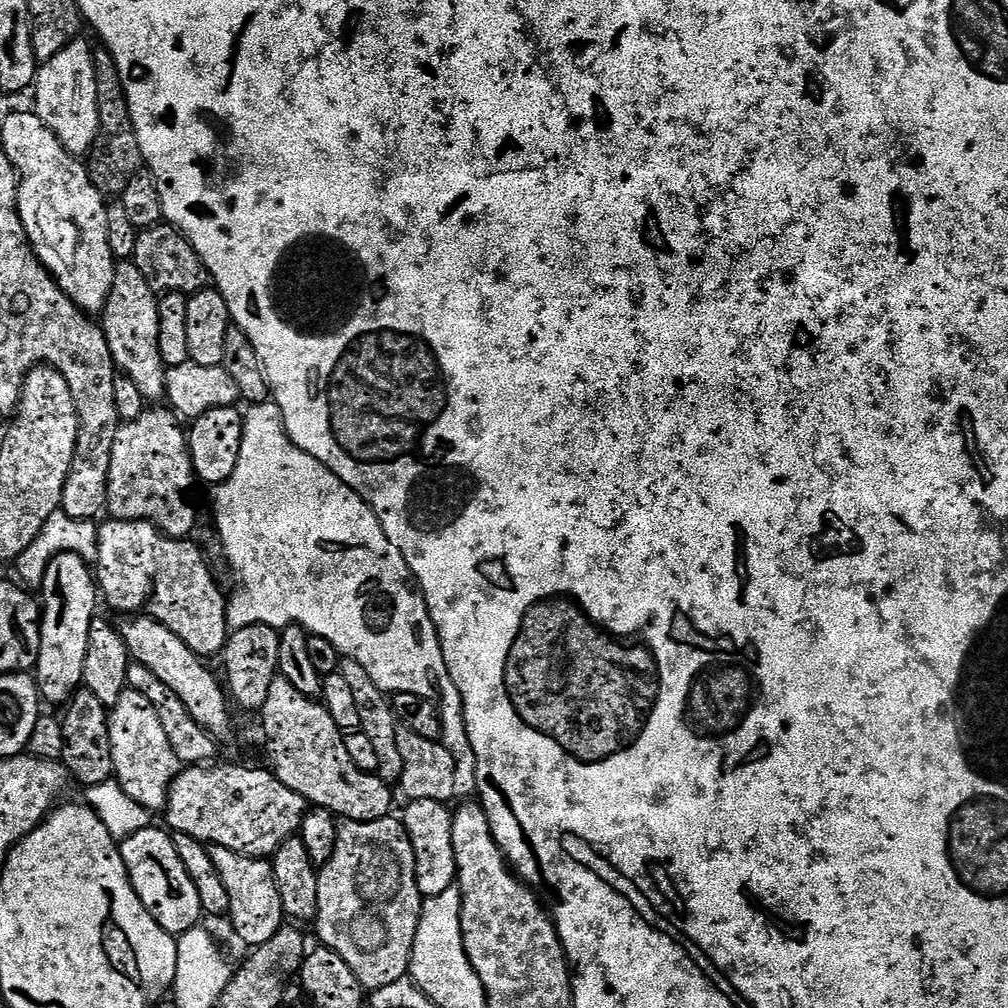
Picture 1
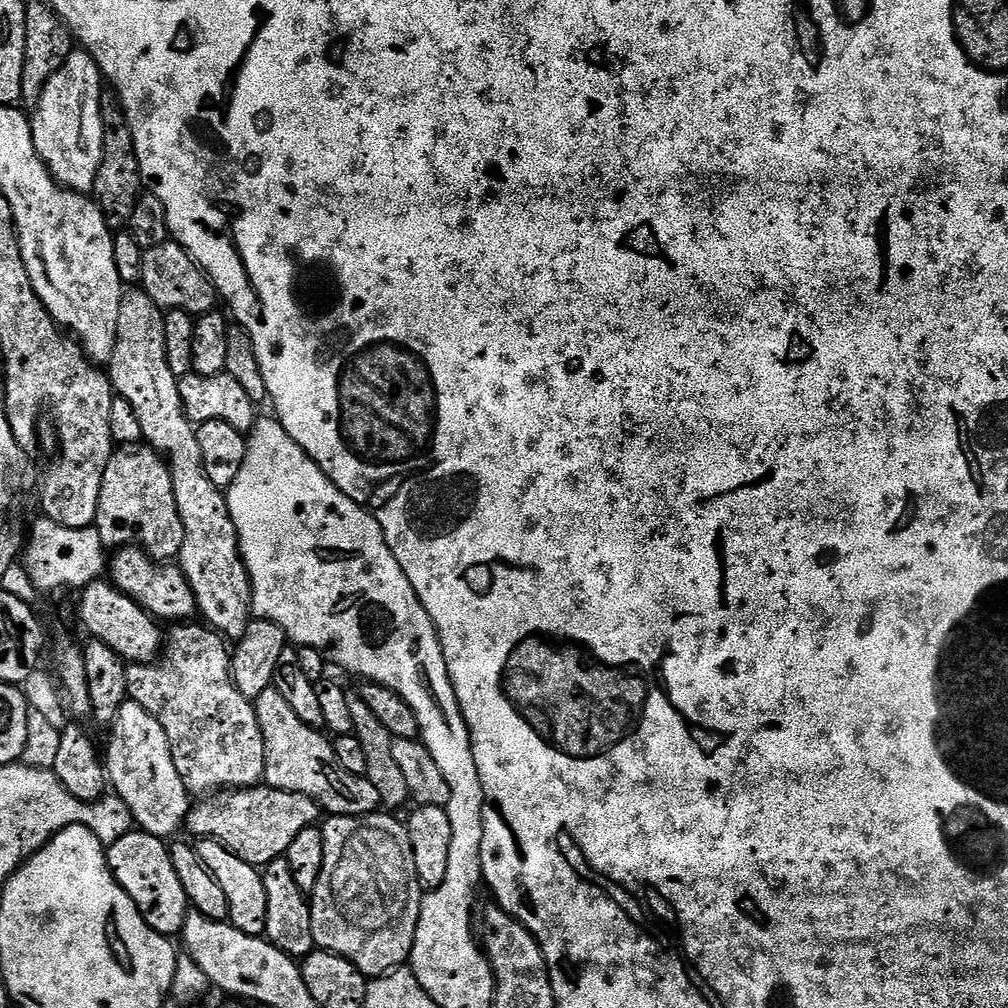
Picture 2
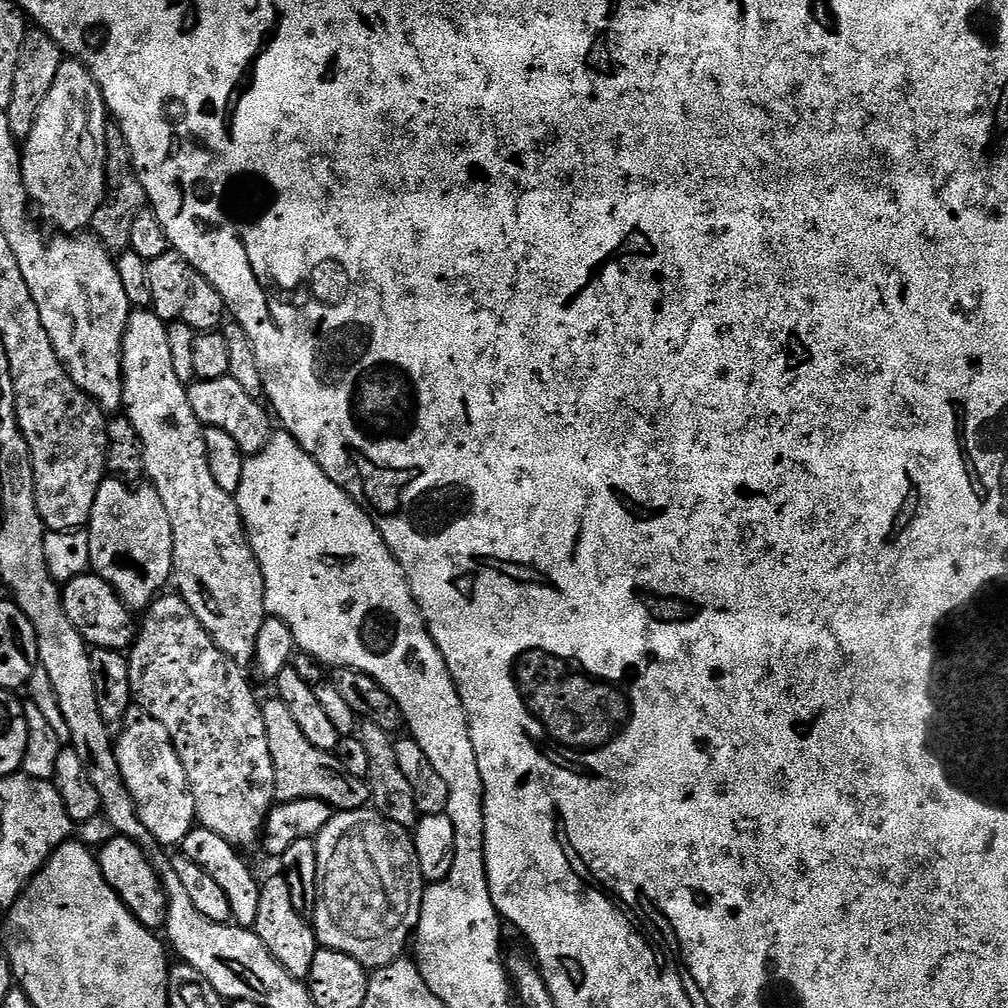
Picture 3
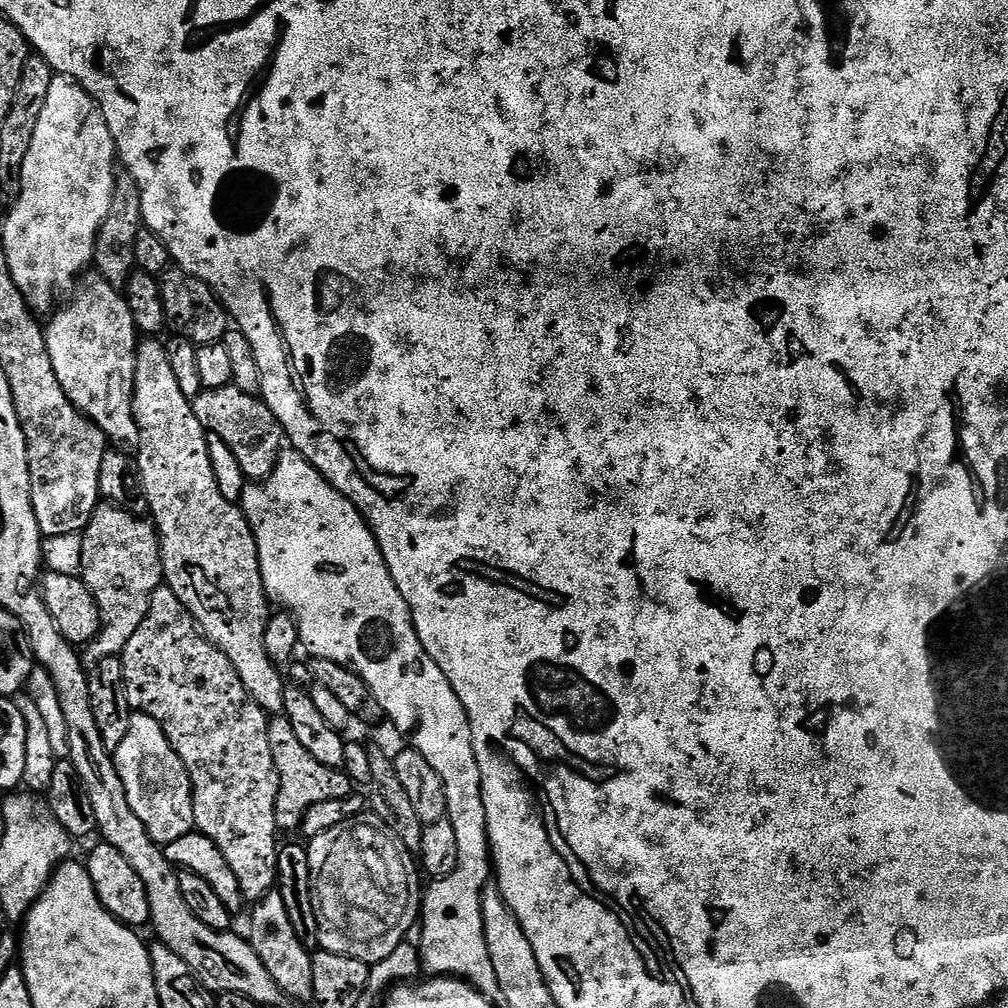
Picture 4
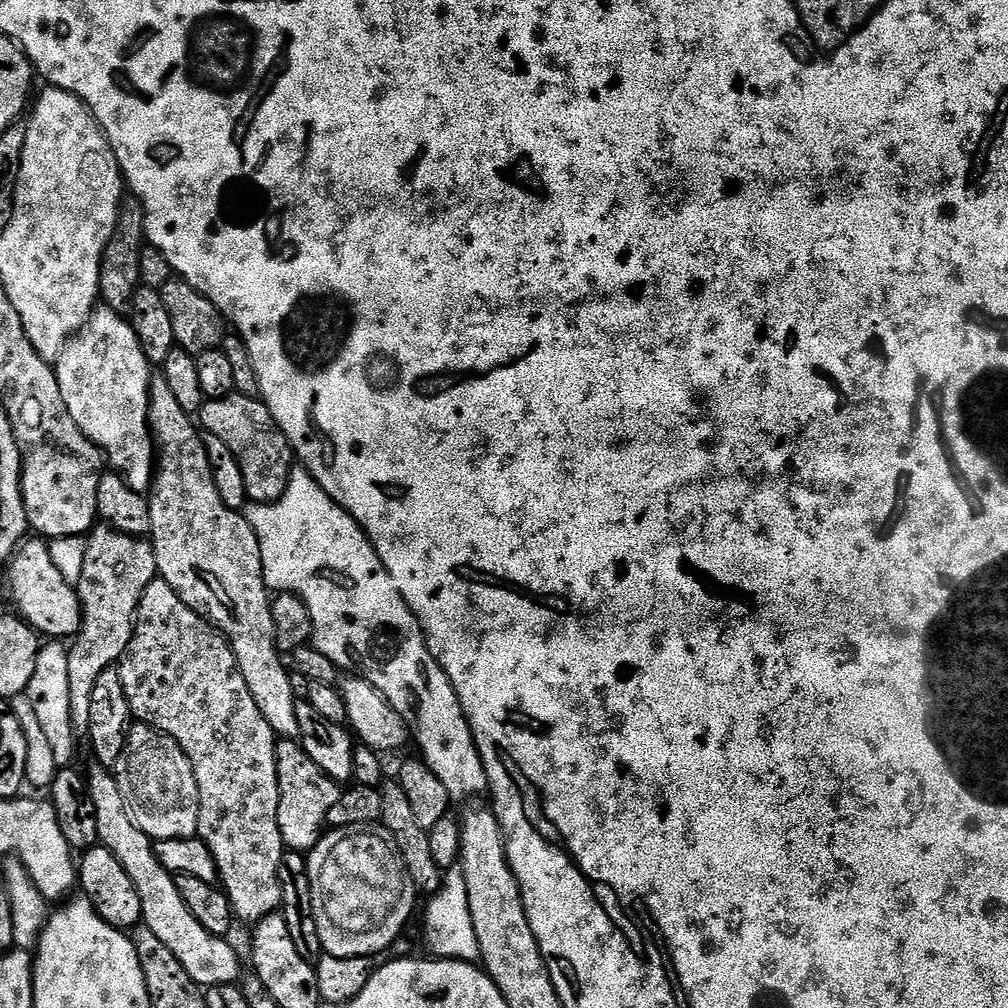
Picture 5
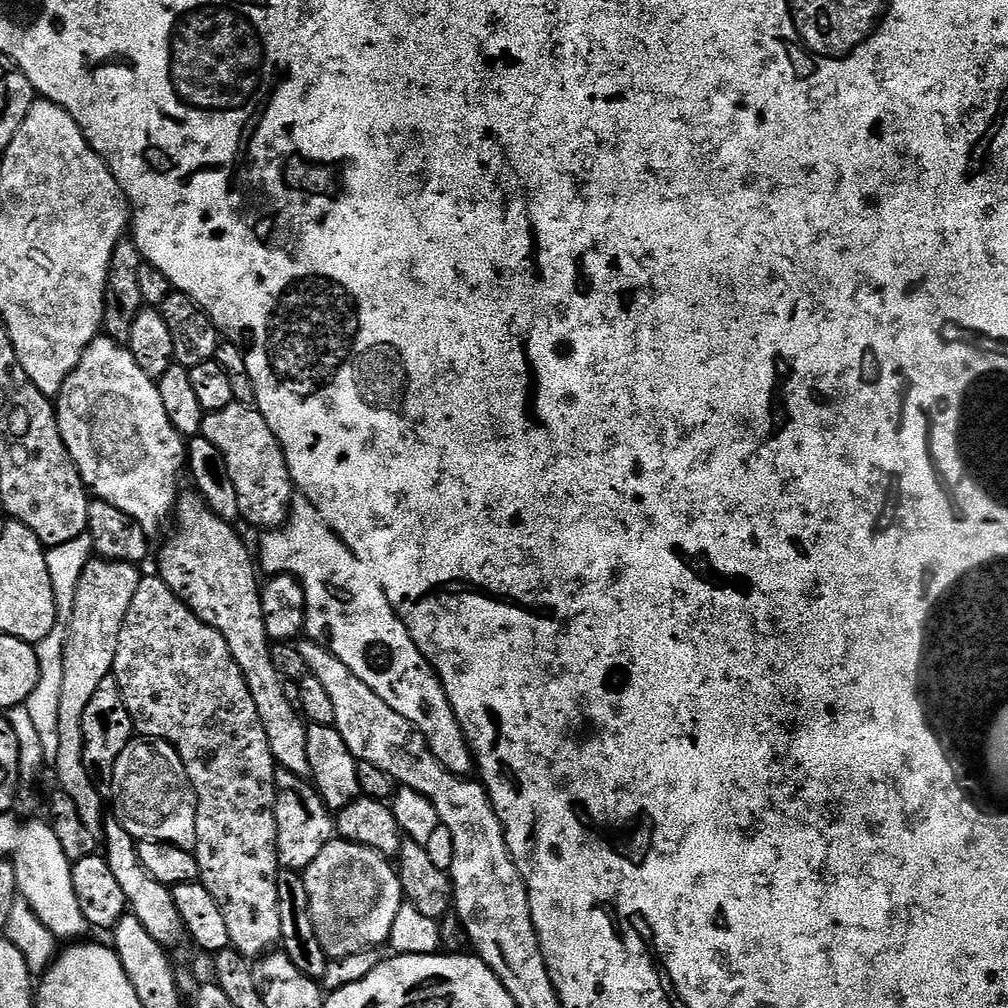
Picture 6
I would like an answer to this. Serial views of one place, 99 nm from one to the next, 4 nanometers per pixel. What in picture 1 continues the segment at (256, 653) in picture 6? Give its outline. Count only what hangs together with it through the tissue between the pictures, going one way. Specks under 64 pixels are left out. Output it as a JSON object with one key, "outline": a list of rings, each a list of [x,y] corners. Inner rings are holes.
{"outline":[[[134,262],[117,263],[114,286],[110,290],[110,298],[102,313],[104,337],[110,346],[112,361],[115,362],[117,369],[123,375],[128,376],[130,382],[134,382],[134,386],[138,386],[138,390],[142,390],[145,401],[148,402],[160,402],[165,399],[164,374],[166,369],[162,362],[162,354],[158,354],[159,305],[158,294],[152,289],[150,282],[146,282],[146,278],[142,278],[142,270],[138,270],[138,266]]]}

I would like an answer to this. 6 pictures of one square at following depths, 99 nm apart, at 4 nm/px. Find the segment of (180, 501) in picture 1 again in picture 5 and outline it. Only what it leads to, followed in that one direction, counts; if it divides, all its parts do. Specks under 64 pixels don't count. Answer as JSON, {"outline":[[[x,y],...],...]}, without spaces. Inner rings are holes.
{"outline":[[[107,526],[93,527],[87,537],[86,562],[82,562],[82,578],[78,585],[80,605],[84,611],[84,621],[68,648],[70,662],[70,718],[72,731],[77,737],[88,735],[90,726],[90,697],[94,695],[94,686],[98,677],[108,668],[119,665],[124,652],[132,641],[132,631],[136,629],[136,611],[140,609],[146,588],[152,580],[157,579],[156,555],[151,543],[139,536],[127,536],[115,532]]]}

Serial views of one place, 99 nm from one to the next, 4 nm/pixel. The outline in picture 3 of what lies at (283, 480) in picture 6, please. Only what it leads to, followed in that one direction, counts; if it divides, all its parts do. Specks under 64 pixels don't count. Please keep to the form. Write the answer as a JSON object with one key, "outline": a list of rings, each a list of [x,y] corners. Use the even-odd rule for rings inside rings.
{"outline":[[[232,376],[196,380],[187,385],[187,390],[190,410],[194,410],[200,423],[210,428],[226,430],[226,434],[230,434],[230,438],[238,442],[245,457],[257,456],[266,446],[268,439],[272,437],[274,425],[272,425],[273,417],[269,409],[261,401],[250,398],[250,394],[246,394],[246,390],[242,390],[242,386],[238,386],[238,382],[234,382]]]}

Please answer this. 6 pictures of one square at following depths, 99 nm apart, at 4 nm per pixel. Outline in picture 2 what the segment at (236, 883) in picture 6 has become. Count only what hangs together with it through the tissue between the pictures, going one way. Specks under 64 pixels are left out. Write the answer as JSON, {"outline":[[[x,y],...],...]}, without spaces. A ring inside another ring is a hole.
{"outline":[[[173,623],[172,633],[169,631],[166,636],[170,660],[174,664],[184,664],[184,672],[164,663],[159,666],[128,664],[128,699],[138,702],[142,710],[150,710],[150,714],[162,722],[170,742],[174,766],[178,766],[178,774],[189,793],[215,794],[221,790],[255,788],[264,779],[264,739],[258,726],[256,709],[253,701],[246,699],[233,682],[231,651],[225,646],[221,633],[203,623],[196,623]]]}

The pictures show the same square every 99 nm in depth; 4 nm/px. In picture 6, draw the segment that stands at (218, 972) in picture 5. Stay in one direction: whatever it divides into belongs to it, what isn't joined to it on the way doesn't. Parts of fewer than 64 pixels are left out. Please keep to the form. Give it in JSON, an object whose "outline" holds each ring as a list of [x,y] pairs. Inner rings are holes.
{"outline":[[[108,818],[104,821],[102,833],[103,855],[110,866],[110,870],[114,873],[114,878],[118,879],[122,892],[126,894],[133,915],[137,916],[139,921],[146,926],[146,930],[149,931],[150,936],[155,941],[158,941],[164,947],[174,948],[174,945],[186,938],[186,931],[181,914],[178,912],[176,903],[174,903],[171,889],[167,885],[158,882],[145,870],[136,849],[137,837],[119,819],[117,820]]]}

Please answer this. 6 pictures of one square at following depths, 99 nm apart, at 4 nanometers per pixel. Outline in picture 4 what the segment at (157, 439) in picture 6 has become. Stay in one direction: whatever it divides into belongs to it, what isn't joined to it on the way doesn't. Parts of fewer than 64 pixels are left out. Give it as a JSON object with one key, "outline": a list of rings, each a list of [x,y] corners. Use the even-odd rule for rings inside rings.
{"outline":[[[99,274],[91,275],[85,275],[79,281],[78,287],[71,293],[72,301],[64,309],[61,307],[51,317],[53,320],[46,324],[46,346],[50,354],[50,362],[54,366],[54,374],[58,374],[58,382],[70,398],[72,405],[97,424],[109,441],[116,443],[117,440],[120,443],[117,445],[128,446],[124,444],[130,443],[131,440],[133,443],[138,436],[132,409],[138,333],[123,291],[110,286],[110,282],[104,280]]]}

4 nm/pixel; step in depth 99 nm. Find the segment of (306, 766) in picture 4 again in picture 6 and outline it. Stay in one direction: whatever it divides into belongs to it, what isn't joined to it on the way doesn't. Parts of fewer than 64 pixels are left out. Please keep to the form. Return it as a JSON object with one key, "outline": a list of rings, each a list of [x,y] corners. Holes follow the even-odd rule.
{"outline":[[[281,771],[276,778],[276,787],[279,789],[276,797],[276,848],[280,851],[281,865],[288,870],[306,869],[334,838],[336,822],[333,809],[325,804],[315,784],[293,772]]]}

